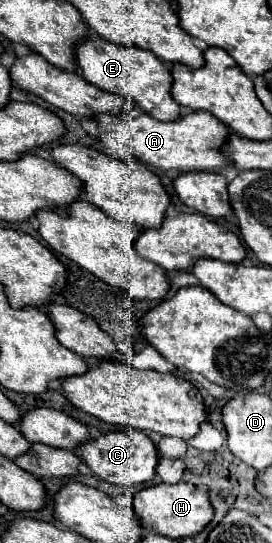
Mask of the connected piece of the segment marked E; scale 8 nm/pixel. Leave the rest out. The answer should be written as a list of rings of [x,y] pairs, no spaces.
[[[87,35],[85,39],[77,41],[75,45],[75,63],[83,75],[85,81],[101,87],[103,91],[123,95],[127,99],[133,99],[139,103],[139,107],[159,119],[159,121],[173,121],[179,117],[179,103],[171,97],[171,73],[169,67],[157,59],[153,53],[139,49],[139,47],[125,47],[109,43],[107,39],[101,39],[99,35]]]

